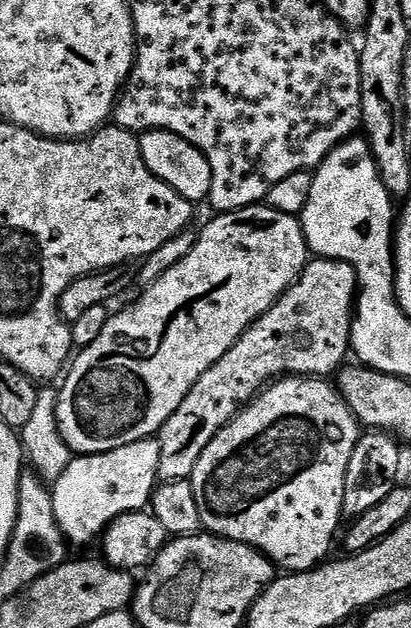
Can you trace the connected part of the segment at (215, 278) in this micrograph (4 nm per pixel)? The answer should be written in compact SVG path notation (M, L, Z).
M254 205L245 207L241 211L226 211L213 218L217 219L211 220L205 228L200 228L197 243L191 249L191 253L187 253L187 257L183 257L183 261L179 261L179 265L167 269L167 273L163 273L154 283L148 284L144 288L145 292L130 307L123 308L118 315L117 312L110 314L103 333L99 333L99 337L95 337L95 341L91 341L91 345L82 347L76 352L75 358L64 376L64 379L66 378L65 384L57 391L59 433L74 456L107 453L111 449L119 449L123 445L131 445L144 439L154 438L160 432L161 426L173 416L175 409L179 409L179 405L183 405L187 393L191 393L191 389L199 381L199 377L203 377L203 373L207 373L207 369L211 369L211 365L215 365L215 361L222 359L239 342L242 333L260 315L267 313L267 309L271 309L277 303L277 298L301 276L303 269L309 264L311 258L309 243L305 239L305 230L301 228L300 218L296 215L288 215L268 205Z

